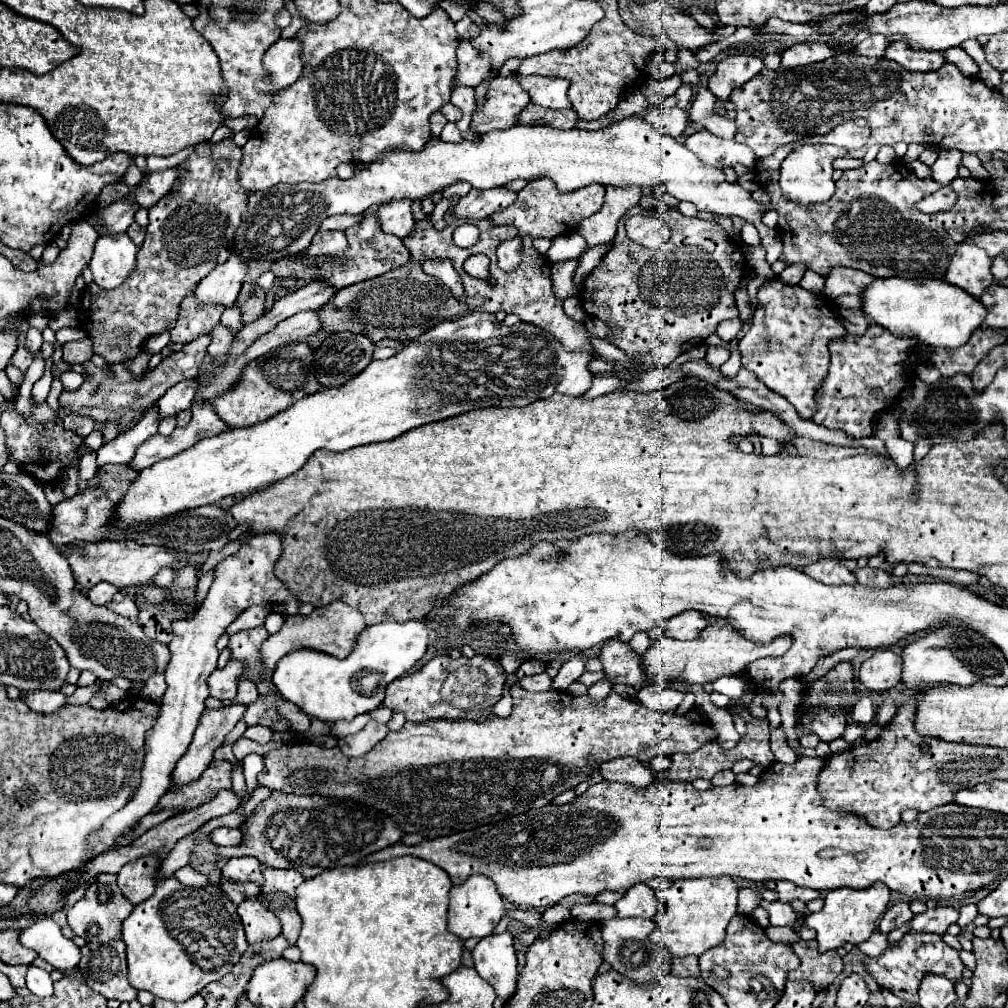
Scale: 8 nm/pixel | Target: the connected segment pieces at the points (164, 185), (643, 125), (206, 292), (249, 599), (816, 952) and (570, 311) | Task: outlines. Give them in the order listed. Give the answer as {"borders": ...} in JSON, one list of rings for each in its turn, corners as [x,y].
{"borders":[[[[178,165],[172,167],[172,169],[166,169],[166,171],[146,173],[140,189],[134,193],[136,203],[140,207],[152,207],[174,185],[176,177],[178,177]]],[[[628,117],[622,119],[622,123],[614,123],[612,127],[600,129],[600,131],[580,131],[580,129],[554,129],[554,127],[544,127],[544,125],[534,125],[534,127],[524,127],[524,125],[514,125],[510,129],[504,131],[490,131],[486,135],[480,135],[478,141],[462,141],[462,143],[446,143],[446,141],[428,141],[424,145],[422,151],[414,153],[414,151],[406,151],[406,149],[398,149],[386,153],[382,157],[382,161],[374,161],[374,163],[366,163],[356,167],[356,177],[342,181],[338,177],[328,179],[320,185],[312,185],[312,183],[296,183],[296,185],[276,185],[274,189],[268,191],[256,191],[250,193],[248,197],[248,209],[244,211],[242,223],[236,231],[236,243],[234,249],[240,251],[240,255],[244,259],[266,259],[270,263],[296,255],[300,251],[304,251],[312,237],[318,231],[318,225],[336,213],[348,213],[348,215],[360,215],[364,211],[368,211],[370,207],[388,203],[392,199],[422,199],[434,191],[440,191],[446,185],[452,185],[458,179],[468,181],[472,187],[476,189],[492,189],[492,187],[502,187],[514,179],[552,179],[560,193],[572,193],[576,189],[582,189],[586,185],[592,183],[600,183],[600,185],[612,185],[612,187],[658,187],[664,185],[668,189],[670,195],[674,195],[678,201],[690,201],[694,203],[700,211],[710,211],[710,213],[718,213],[724,217],[742,217],[750,223],[756,225],[760,239],[764,243],[764,247],[768,249],[766,253],[766,261],[772,265],[774,261],[778,261],[778,255],[782,251],[782,241],[778,239],[778,233],[774,229],[768,229],[762,225],[760,217],[766,211],[762,205],[758,205],[756,201],[752,201],[750,193],[746,189],[742,189],[740,185],[732,185],[726,181],[726,175],[720,169],[714,169],[710,165],[704,165],[690,149],[686,149],[682,143],[678,143],[672,137],[666,137],[662,133],[658,133],[652,125],[648,125],[646,121],[642,121],[640,117]]],[[[232,253],[226,263],[218,265],[208,277],[204,277],[198,287],[196,295],[200,303],[220,303],[232,305],[240,293],[244,277],[248,273],[250,261],[242,261],[238,253]]],[[[256,535],[248,537],[238,553],[226,557],[222,563],[214,569],[214,581],[210,585],[210,591],[196,611],[196,615],[190,621],[174,621],[172,631],[174,639],[170,641],[170,653],[172,659],[166,669],[166,683],[168,689],[160,703],[160,715],[156,725],[146,733],[144,743],[144,767],[142,767],[142,783],[138,787],[138,793],[128,801],[118,813],[114,813],[102,829],[90,839],[92,849],[96,855],[108,851],[114,843],[114,839],[136,825],[144,815],[152,811],[152,807],[158,803],[158,799],[168,791],[170,787],[170,775],[174,771],[174,765],[178,759],[186,753],[194,729],[198,725],[198,719],[204,711],[204,699],[210,695],[206,679],[216,669],[218,661],[218,649],[216,641],[224,633],[224,629],[250,605],[284,605],[288,613],[298,613],[300,601],[294,599],[294,595],[282,585],[282,581],[274,575],[274,563],[282,551],[278,535]]],[[[798,941],[792,945],[794,953],[800,957],[800,967],[788,973],[792,981],[810,981],[818,991],[834,983],[842,971],[842,959],[836,951],[820,953],[818,941]]],[[[568,297],[568,299],[564,299],[564,311],[566,311],[568,317],[572,317],[572,319],[578,321],[578,323],[584,323],[582,319],[588,317],[586,311],[582,309],[582,305],[580,305],[580,301],[578,301],[576,297]]]]}

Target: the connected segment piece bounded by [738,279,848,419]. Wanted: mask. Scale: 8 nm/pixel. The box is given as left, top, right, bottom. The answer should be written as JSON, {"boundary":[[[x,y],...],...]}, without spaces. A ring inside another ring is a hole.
{"boundary":[[[776,279],[760,287],[754,323],[738,347],[744,369],[752,371],[770,391],[786,397],[802,419],[810,419],[816,411],[814,393],[828,373],[828,343],[846,335],[848,331],[838,321],[834,307],[824,303],[820,295]]]}

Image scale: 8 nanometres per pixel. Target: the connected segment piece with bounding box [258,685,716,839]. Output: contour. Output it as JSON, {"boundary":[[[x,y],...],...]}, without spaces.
{"boundary":[[[512,685],[510,695],[514,699],[510,717],[492,717],[482,723],[448,719],[430,719],[424,723],[406,721],[400,731],[390,731],[388,737],[364,757],[346,757],[340,753],[340,747],[326,749],[314,743],[292,743],[272,749],[264,755],[266,767],[258,773],[258,783],[282,793],[352,799],[390,815],[404,833],[436,839],[498,823],[522,815],[528,809],[552,803],[556,795],[574,789],[590,775],[586,765],[588,757],[596,763],[616,757],[636,757],[638,761],[648,763],[656,755],[696,751],[702,743],[716,737],[716,731],[706,723],[694,723],[674,713],[650,711],[644,705],[638,705],[638,701],[624,699],[616,691],[610,691],[606,699],[596,701],[590,695],[574,697],[566,691],[530,693],[520,685]]]}

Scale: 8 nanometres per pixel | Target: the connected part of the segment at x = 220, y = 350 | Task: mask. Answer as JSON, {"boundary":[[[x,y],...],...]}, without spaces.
{"boundary":[[[218,323],[210,333],[210,345],[208,345],[208,355],[212,357],[212,361],[222,361],[226,351],[228,351],[228,345],[232,343],[232,329],[224,327],[222,323]]]}

